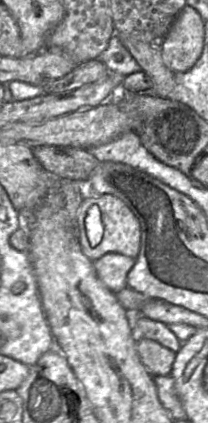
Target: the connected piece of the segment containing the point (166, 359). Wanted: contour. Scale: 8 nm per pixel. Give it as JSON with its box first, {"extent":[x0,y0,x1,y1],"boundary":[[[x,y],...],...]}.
{"extent":[136,339,176,376],"boundary":[[[150,339],[136,341],[136,350],[152,376],[170,376],[176,358],[175,352]]]}

